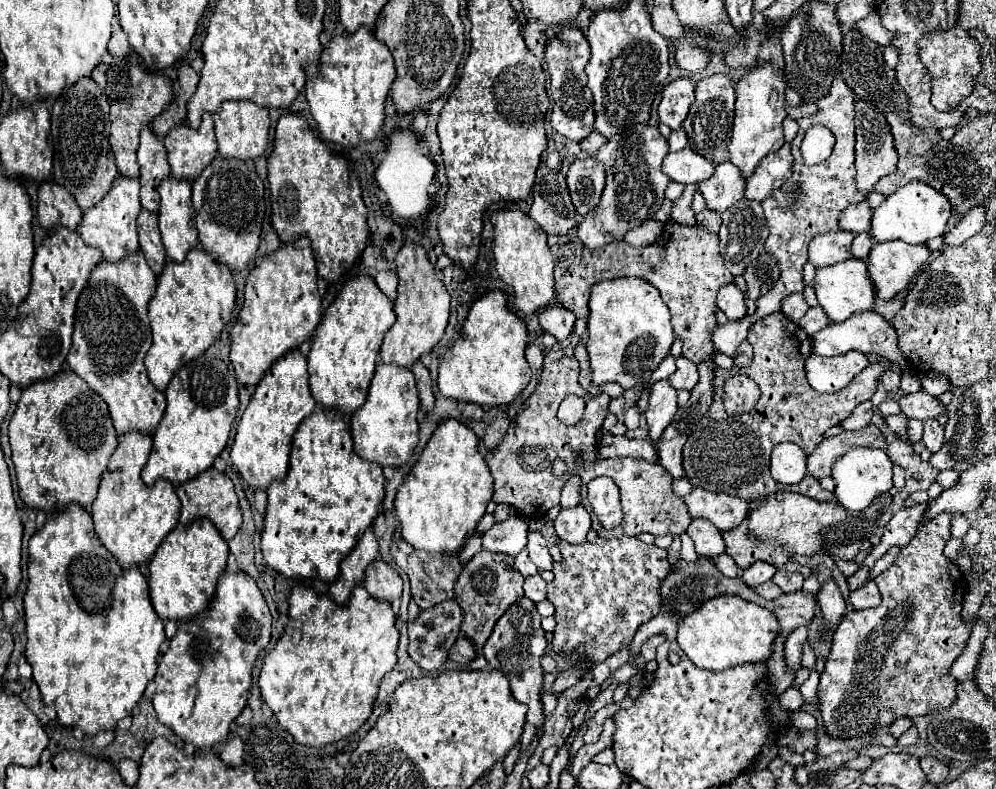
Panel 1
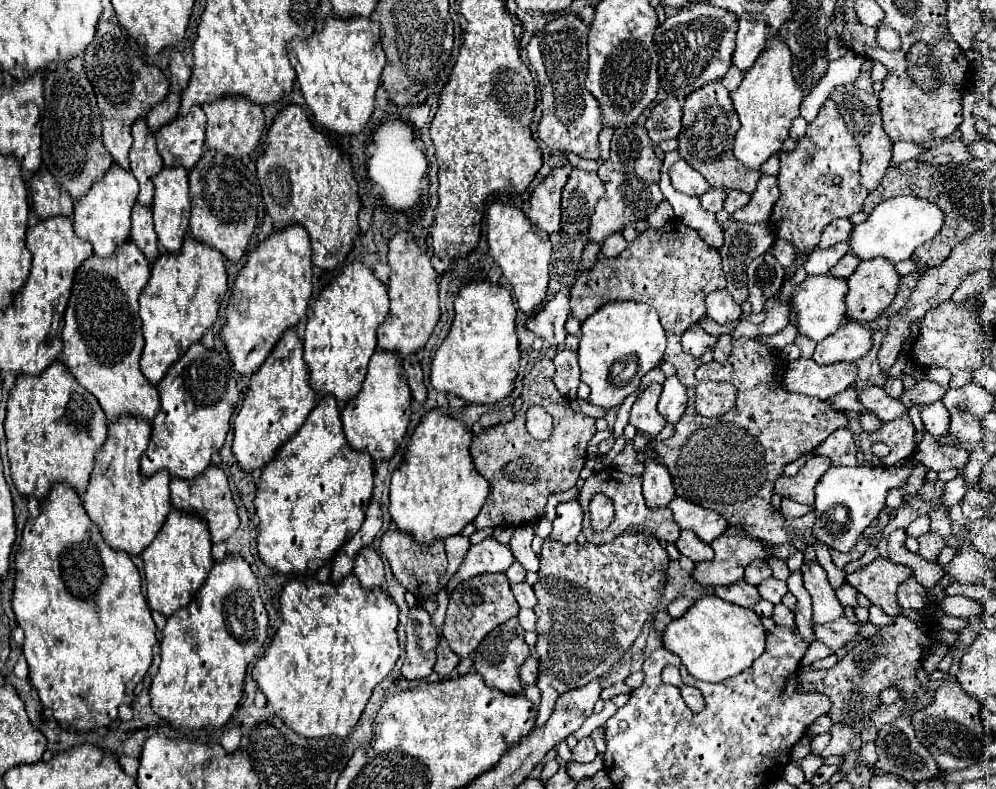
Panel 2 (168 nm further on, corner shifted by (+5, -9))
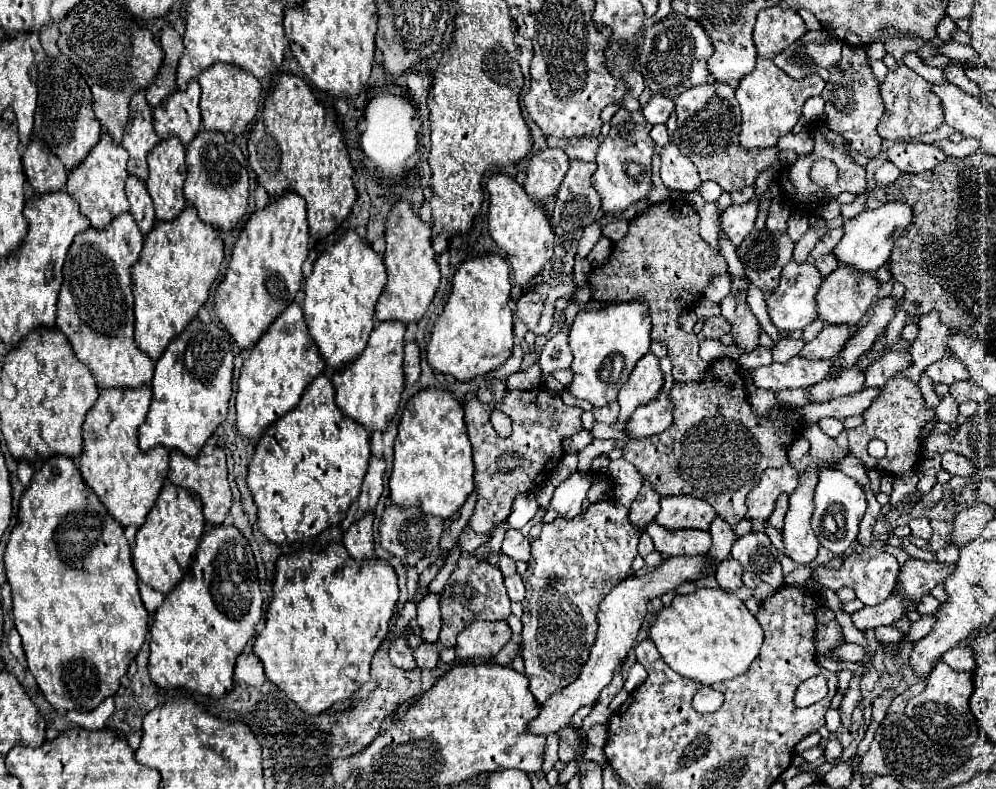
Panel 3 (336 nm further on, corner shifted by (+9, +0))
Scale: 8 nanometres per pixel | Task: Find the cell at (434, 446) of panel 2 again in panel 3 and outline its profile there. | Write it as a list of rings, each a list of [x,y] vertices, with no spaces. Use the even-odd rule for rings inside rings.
[[[426,388],[408,400],[398,426],[398,436],[394,440],[394,468],[388,486],[390,486],[390,500],[396,506],[400,508],[418,506],[426,514],[444,520],[452,518],[474,490],[474,462],[464,424],[464,408],[448,390]]]

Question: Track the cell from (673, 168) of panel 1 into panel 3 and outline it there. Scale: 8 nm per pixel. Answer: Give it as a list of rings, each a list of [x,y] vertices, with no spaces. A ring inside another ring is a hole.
[[[666,144],[662,148],[660,176],[664,186],[680,192],[692,192],[702,184],[696,166],[690,162],[690,158],[680,154],[676,144]]]

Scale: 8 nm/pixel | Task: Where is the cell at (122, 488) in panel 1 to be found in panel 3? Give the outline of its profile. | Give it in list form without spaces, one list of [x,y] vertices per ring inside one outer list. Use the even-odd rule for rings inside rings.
[[[100,390],[100,398],[92,406],[84,422],[84,446],[82,446],[82,456],[78,464],[82,480],[100,498],[108,514],[116,518],[116,522],[124,528],[128,526],[140,528],[146,522],[146,516],[152,510],[154,502],[158,500],[160,490],[168,476],[170,452],[166,448],[158,446],[148,452],[142,452],[138,448],[138,428],[146,420],[150,398],[152,398],[152,390]]]

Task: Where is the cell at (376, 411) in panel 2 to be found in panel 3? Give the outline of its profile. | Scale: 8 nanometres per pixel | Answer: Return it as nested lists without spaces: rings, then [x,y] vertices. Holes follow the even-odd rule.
[[[378,322],[362,356],[354,364],[336,372],[332,378],[336,388],[336,406],[342,414],[346,414],[346,418],[362,424],[368,432],[386,432],[390,420],[398,412],[404,390],[404,330],[406,326],[402,326],[402,322]]]

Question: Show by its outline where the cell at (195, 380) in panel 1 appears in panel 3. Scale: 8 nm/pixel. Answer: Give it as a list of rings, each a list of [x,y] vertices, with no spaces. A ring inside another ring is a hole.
[[[198,318],[192,320],[186,330],[176,336],[166,352],[156,362],[156,372],[152,380],[152,404],[146,422],[140,428],[140,450],[150,450],[156,446],[166,446],[168,450],[180,450],[182,454],[196,458],[206,440],[216,432],[216,428],[226,420],[228,400],[232,396],[232,338],[218,324],[202,324]]]

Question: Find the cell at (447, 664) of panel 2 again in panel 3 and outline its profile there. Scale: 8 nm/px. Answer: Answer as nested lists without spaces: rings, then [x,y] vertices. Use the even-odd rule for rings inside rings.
[[[422,642],[414,650],[414,658],[416,658],[416,664],[420,670],[434,670],[440,660],[440,648],[432,642]]]

